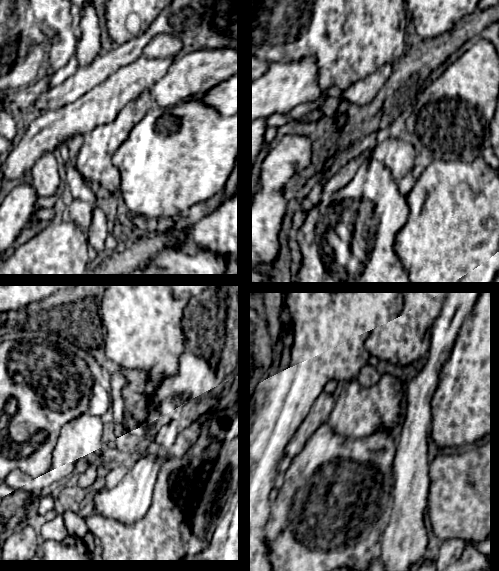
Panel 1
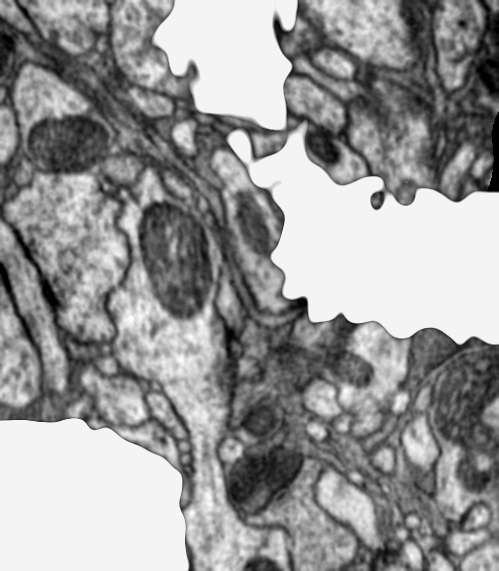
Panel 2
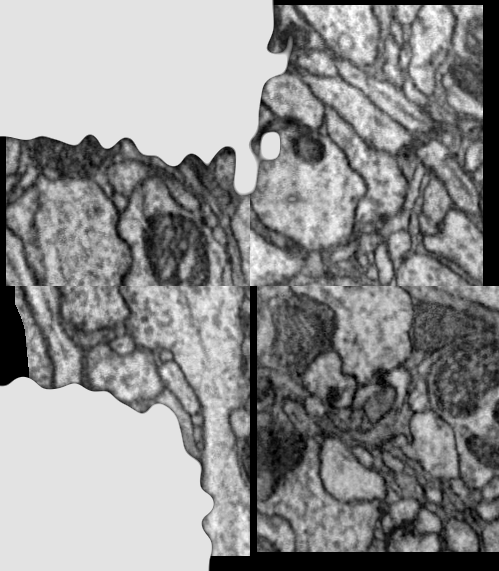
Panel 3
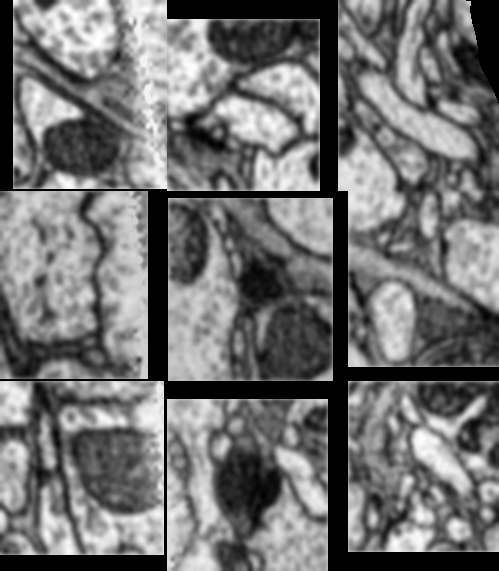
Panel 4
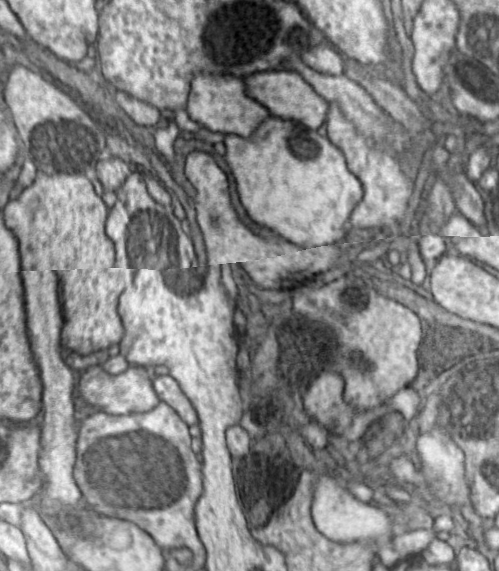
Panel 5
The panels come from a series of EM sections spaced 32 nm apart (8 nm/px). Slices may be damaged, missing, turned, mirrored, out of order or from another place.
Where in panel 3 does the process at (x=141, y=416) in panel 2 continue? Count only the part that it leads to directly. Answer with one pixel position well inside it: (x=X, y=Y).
(x=129, y=378)

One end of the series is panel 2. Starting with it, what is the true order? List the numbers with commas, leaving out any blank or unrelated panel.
2, 5, 3, 1, 4

